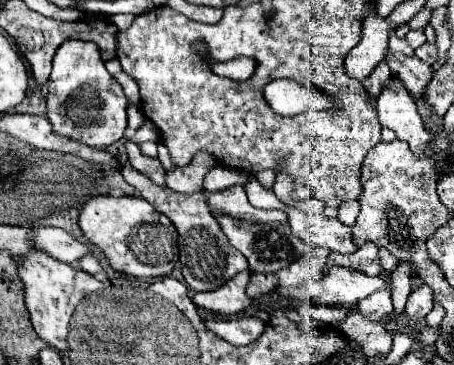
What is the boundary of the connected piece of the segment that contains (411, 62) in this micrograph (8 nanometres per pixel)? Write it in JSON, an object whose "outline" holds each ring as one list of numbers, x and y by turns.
{"outline":[[387,51,387,55,385,55,385,61,387,61,387,65,391,67,393,75,399,77,399,79,405,83,405,87,409,89,409,93,415,97,415,103,417,103,417,109,419,109,421,117,427,119,427,115,431,113,431,109,421,101,419,95,423,93,425,85,429,83,431,75,433,75,431,65,423,63,423,61,417,59,417,57,395,55,395,53,389,53,389,51]]}

